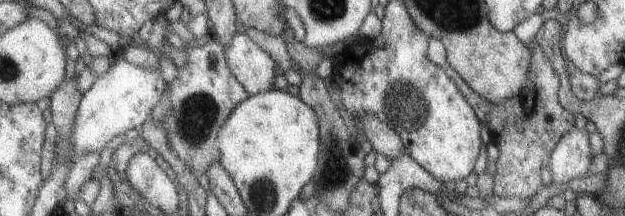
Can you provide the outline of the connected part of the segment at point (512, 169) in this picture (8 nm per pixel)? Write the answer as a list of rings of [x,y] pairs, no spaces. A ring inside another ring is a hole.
[[[534,40],[530,41],[526,48],[532,51],[526,78],[527,86],[520,94],[498,104],[490,104],[481,99],[481,96],[472,92],[451,68],[444,66],[445,75],[455,84],[463,99],[476,114],[485,139],[499,149],[499,156],[494,162],[492,194],[500,198],[531,199],[542,186],[539,170],[545,168],[561,136],[574,128],[575,115],[560,108],[556,100],[558,79],[550,68],[550,63],[541,55]]]

